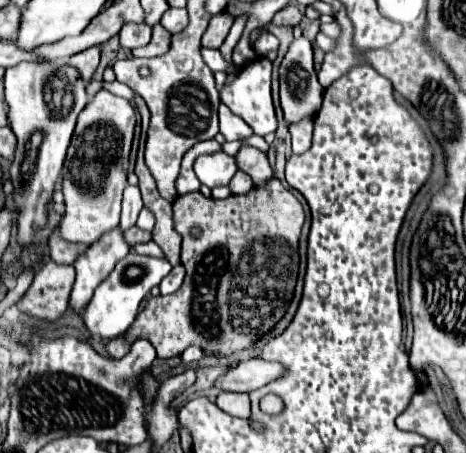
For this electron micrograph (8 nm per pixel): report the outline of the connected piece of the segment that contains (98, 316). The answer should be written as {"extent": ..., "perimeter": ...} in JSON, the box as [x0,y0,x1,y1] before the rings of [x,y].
{"extent":[84,252,172,338],"perimeter":[[[128,252],[124,260],[120,260],[114,270],[108,274],[108,278],[96,288],[92,300],[88,302],[84,310],[84,324],[94,336],[102,338],[116,338],[124,334],[130,324],[136,318],[138,306],[142,298],[160,284],[160,280],[172,270],[172,264],[166,262],[166,258],[152,258],[152,256],[140,256],[136,252]]]}

